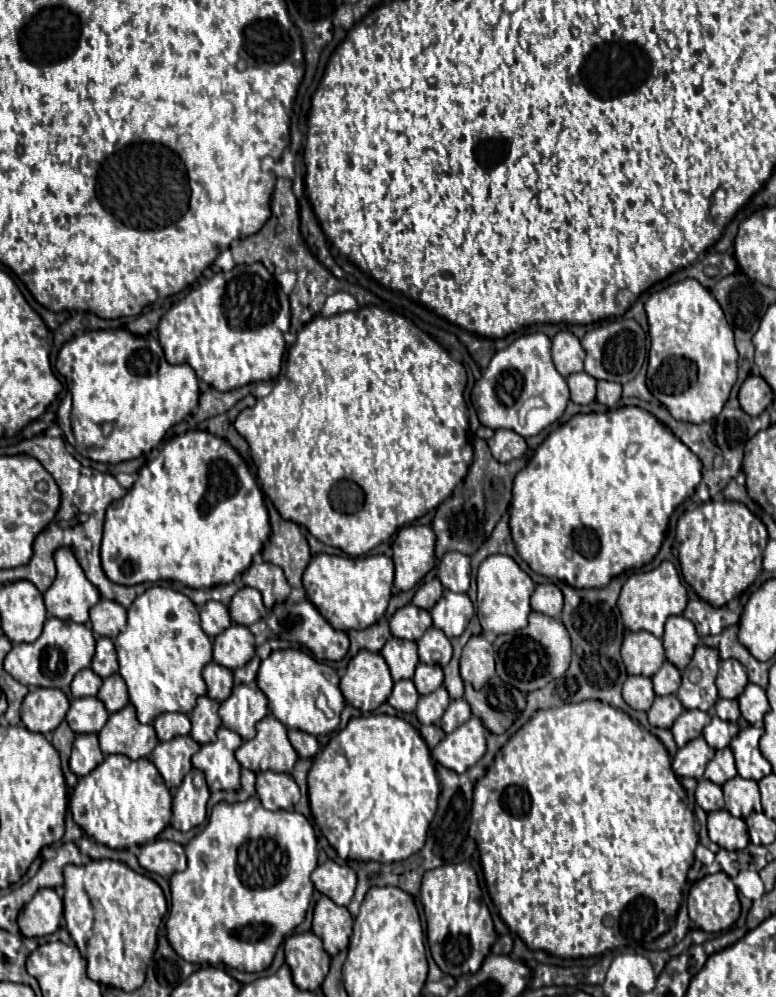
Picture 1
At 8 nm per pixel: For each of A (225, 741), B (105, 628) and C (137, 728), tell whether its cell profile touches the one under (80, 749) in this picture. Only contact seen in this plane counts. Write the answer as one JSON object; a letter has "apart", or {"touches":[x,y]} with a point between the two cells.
{"A":"apart","B":"apart","C":{"touches":[99,745]}}

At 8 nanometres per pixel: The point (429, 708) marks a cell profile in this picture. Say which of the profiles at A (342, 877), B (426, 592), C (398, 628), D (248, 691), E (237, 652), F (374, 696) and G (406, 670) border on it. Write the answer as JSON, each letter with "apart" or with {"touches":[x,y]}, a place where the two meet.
{"A":"apart","B":"apart","C":"apart","D":"apart","E":"apart","F":"apart","G":"apart"}

